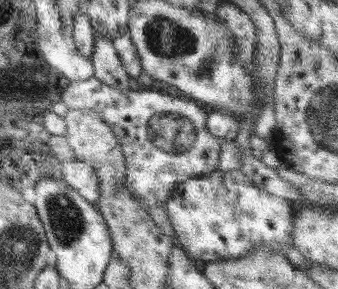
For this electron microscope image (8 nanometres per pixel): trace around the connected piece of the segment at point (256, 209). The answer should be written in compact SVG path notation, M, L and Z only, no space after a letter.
M236 169L226 174L213 171L177 184L164 207L177 244L196 264L204 265L216 260L240 258L257 246L284 254L283 250L293 244L294 231L294 210L288 201L266 194L252 184L240 169Z

